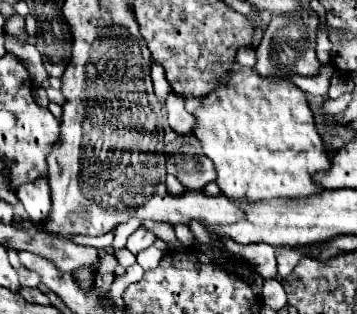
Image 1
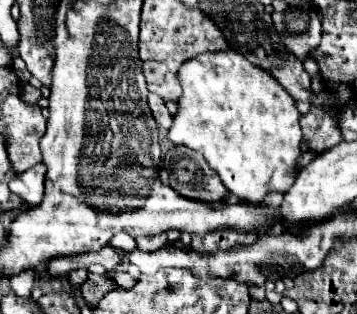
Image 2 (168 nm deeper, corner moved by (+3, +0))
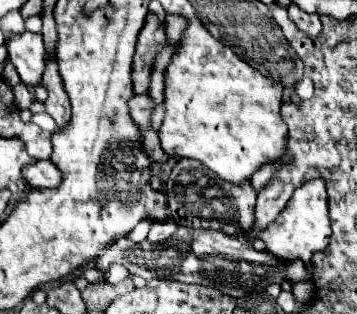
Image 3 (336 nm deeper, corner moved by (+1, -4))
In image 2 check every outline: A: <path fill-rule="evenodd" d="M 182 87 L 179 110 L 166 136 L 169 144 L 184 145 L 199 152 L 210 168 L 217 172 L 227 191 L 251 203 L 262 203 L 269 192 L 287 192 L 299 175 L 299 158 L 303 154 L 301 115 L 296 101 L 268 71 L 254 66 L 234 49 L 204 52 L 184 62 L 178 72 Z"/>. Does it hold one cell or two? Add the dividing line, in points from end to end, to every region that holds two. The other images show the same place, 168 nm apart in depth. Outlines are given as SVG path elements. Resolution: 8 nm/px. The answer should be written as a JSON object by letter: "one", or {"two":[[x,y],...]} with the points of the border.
{"A":"one"}

